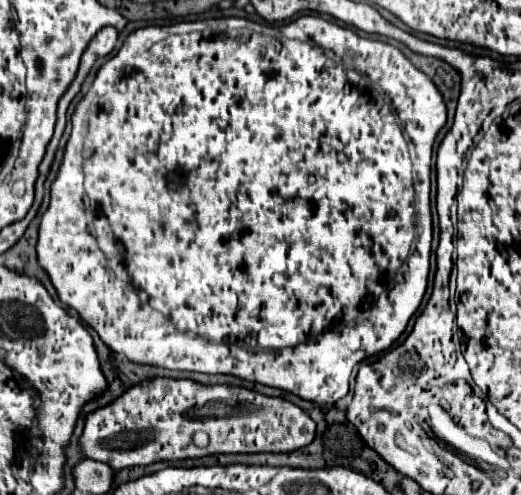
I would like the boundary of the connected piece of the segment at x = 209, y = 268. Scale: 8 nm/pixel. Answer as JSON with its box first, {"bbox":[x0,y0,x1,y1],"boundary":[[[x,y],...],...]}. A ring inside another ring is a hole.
{"bbox":[37,16,447,404],"boundary":[[[301,16],[297,18],[297,22],[289,24],[289,26],[281,26],[281,28],[269,28],[273,32],[265,32],[261,26],[257,24],[251,24],[251,22],[245,22],[245,20],[237,20],[237,18],[229,18],[229,20],[205,20],[205,22],[195,22],[195,24],[189,24],[189,30],[193,30],[191,34],[175,34],[175,36],[169,36],[167,40],[163,42],[157,42],[153,46],[149,46],[149,36],[140,35],[137,40],[141,44],[145,44],[145,48],[135,48],[135,32],[131,33],[124,44],[124,48],[119,50],[119,54],[107,61],[107,64],[101,66],[101,70],[97,72],[97,78],[94,79],[91,88],[83,96],[82,100],[77,104],[75,108],[75,114],[73,114],[73,132],[71,132],[71,138],[67,142],[67,148],[65,148],[65,158],[63,158],[63,166],[59,170],[59,176],[57,180],[53,182],[51,186],[51,204],[47,208],[47,212],[43,214],[43,220],[41,220],[41,228],[39,228],[39,242],[37,242],[37,256],[39,256],[39,264],[47,270],[59,298],[63,304],[75,308],[79,312],[79,316],[83,318],[83,322],[87,322],[99,336],[101,340],[113,350],[113,352],[119,352],[119,354],[125,354],[131,362],[137,362],[137,364],[149,364],[149,366],[159,366],[159,368],[169,368],[169,370],[185,370],[185,372],[201,372],[201,374],[231,374],[231,376],[237,376],[241,380],[249,380],[249,382],[259,382],[259,384],[265,384],[265,386],[273,386],[273,388],[279,388],[279,390],[285,390],[285,392],[291,392],[291,394],[297,394],[301,396],[303,400],[309,400],[309,402],[315,402],[315,404],[333,404],[341,398],[347,396],[349,392],[349,376],[351,376],[351,370],[355,364],[359,364],[361,360],[373,356],[373,354],[379,354],[383,350],[387,350],[405,330],[409,318],[415,314],[415,310],[419,308],[421,300],[423,300],[423,292],[427,288],[427,279],[430,269],[430,256],[431,256],[431,243],[432,243],[432,213],[430,207],[430,188],[431,188],[431,162],[433,145],[437,132],[443,128],[443,124],[447,121],[447,110],[445,110],[445,102],[441,98],[441,92],[437,90],[437,86],[431,82],[431,78],[427,78],[421,70],[417,70],[403,54],[397,52],[397,48],[385,44],[385,42],[379,42],[379,40],[367,40],[367,38],[361,38],[357,36],[353,30],[349,28],[341,28],[333,22],[327,22],[319,16]],[[131,45],[135,51],[143,54],[137,54],[135,61],[130,61]],[[367,82],[371,86],[375,86],[377,92],[383,92],[381,94],[375,94],[371,92],[371,88],[367,86]],[[385,96],[391,100],[391,106],[385,102]]]}

